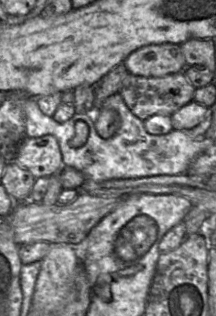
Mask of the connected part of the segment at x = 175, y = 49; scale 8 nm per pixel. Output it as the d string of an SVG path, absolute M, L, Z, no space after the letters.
M173 43L141 47L130 53L123 63L130 74L143 77L162 77L187 67L181 46Z

